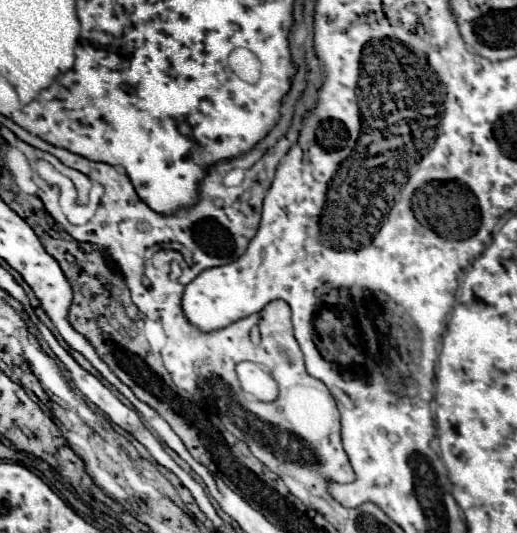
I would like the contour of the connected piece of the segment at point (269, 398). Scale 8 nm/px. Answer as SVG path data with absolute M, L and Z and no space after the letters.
M239 362L237 364L237 376L241 382L241 388L249 392L259 402L275 402L279 396L279 386L273 380L269 372L265 372L261 366L253 362Z

